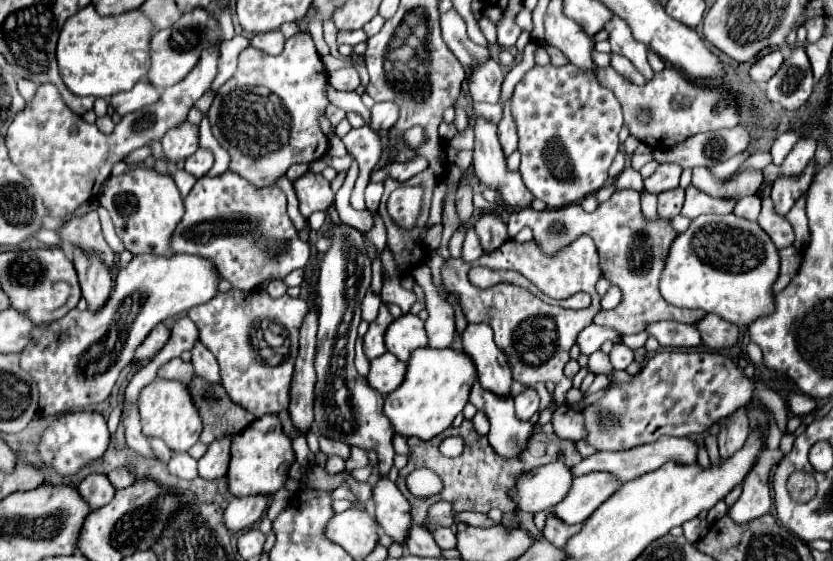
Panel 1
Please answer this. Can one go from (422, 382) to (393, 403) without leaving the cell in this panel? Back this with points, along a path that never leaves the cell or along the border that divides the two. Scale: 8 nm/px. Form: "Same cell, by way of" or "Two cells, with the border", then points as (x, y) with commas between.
Same cell, by way of (414, 391), (393, 398)

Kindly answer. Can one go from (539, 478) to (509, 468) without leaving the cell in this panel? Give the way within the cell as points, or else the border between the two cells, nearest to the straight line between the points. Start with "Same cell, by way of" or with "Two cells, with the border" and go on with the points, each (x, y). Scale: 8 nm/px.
Two cells, with the border (509, 497), (509, 488), (515, 487), (516, 481), (524, 473), (533, 470), (534, 467), (544, 466), (548, 463), (553, 463), (556, 461), (562, 462)

